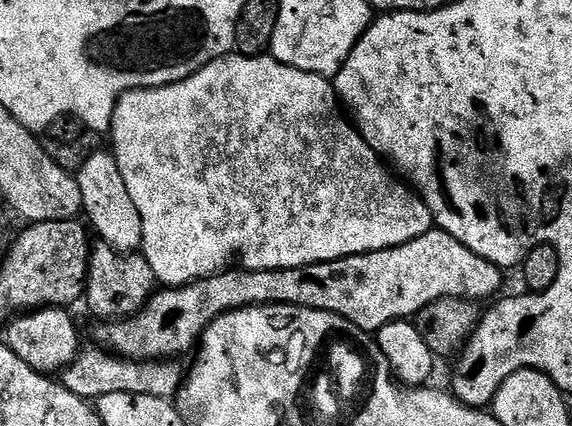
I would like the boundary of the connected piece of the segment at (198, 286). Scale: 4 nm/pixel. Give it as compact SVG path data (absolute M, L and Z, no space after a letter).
M433 230L414 238L405 244L387 248L381 252L367 252L357 256L338 258L321 264L298 266L297 268L279 268L278 270L250 270L233 266L217 276L207 276L196 280L193 284L181 286L164 286L153 293L147 307L136 316L122 320L101 323L96 332L95 343L99 347L125 360L171 360L181 358L188 351L197 347L198 341L210 324L227 312L240 311L263 304L289 304L302 306L310 310L322 310L334 314L338 318L346 318L354 322L363 332L373 334L382 326L392 324L396 320L415 317L426 306L438 302L442 298L462 298L473 302L485 302L504 284L505 273L500 265L474 254L458 238L450 234Z

